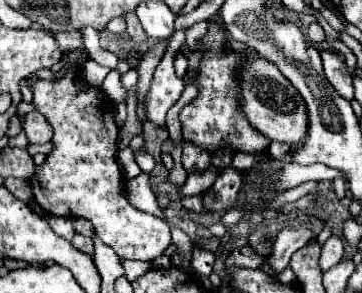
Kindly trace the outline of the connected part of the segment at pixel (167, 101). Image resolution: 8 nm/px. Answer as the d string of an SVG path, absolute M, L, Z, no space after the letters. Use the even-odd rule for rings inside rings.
M184 29L176 31L174 37L170 39L168 51L162 57L160 65L156 67L148 95L144 99L146 119L158 129L166 129L166 113L184 91L184 81L178 79L178 75L174 73L174 65L172 65L174 55L180 51L182 43L184 43Z

